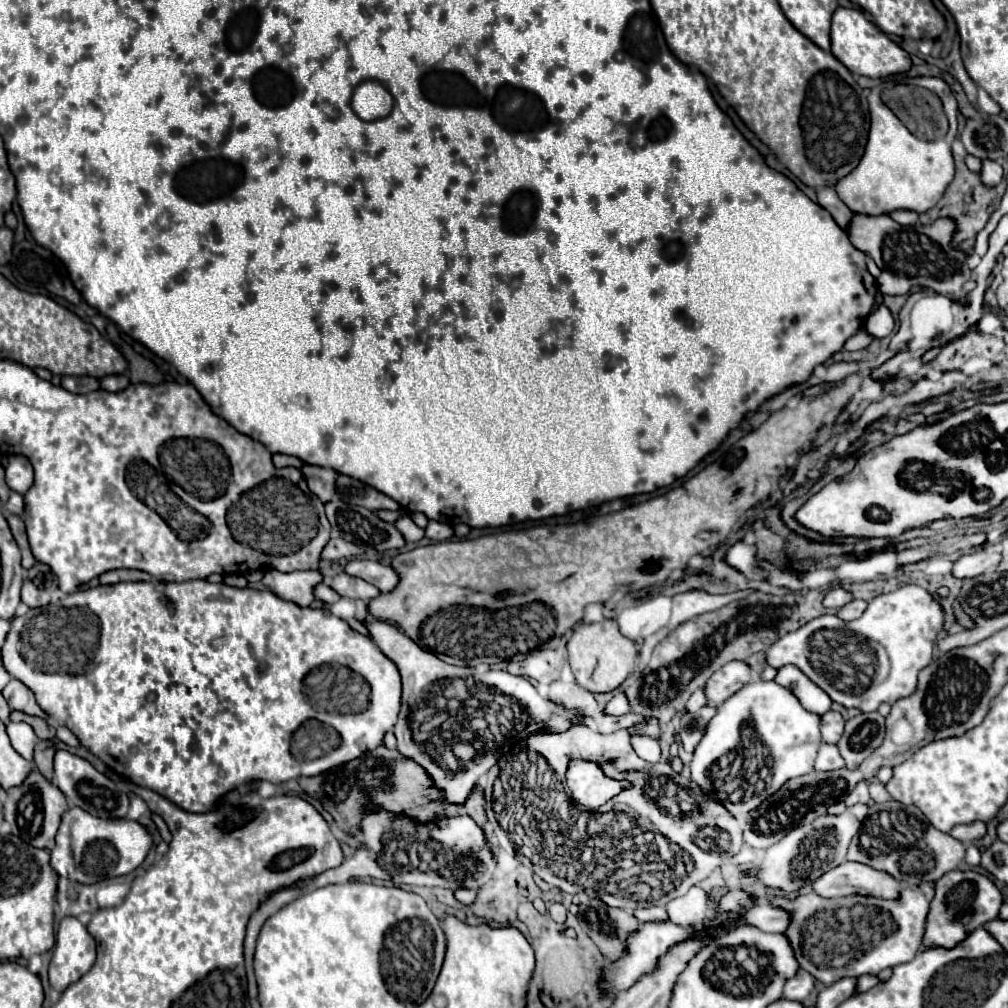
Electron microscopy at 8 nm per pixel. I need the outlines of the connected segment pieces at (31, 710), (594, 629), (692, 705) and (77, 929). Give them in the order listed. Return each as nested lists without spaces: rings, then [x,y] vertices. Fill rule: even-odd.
[[[11,679],[11,681],[5,685],[3,695],[5,695],[5,699],[9,701],[9,707],[11,707],[11,709],[23,711],[23,713],[27,713],[27,715],[45,717],[45,719],[49,721],[49,715],[37,705],[33,691],[31,691],[27,685],[23,685],[19,679]]]
[[[605,619],[601,623],[579,625],[575,629],[573,637],[567,643],[567,661],[581,687],[591,693],[609,693],[617,689],[633,671],[637,661],[637,647],[631,639],[621,635],[617,621]]]
[[[697,689],[691,697],[689,697],[689,701],[687,701],[687,711],[689,713],[693,713],[693,711],[697,711],[697,709],[701,709],[701,707],[705,707],[707,705],[707,697],[705,697],[705,693],[703,693],[703,689]]]
[[[65,917],[59,923],[53,959],[49,965],[49,981],[57,991],[65,991],[73,981],[81,979],[95,963],[97,943],[77,917]]]

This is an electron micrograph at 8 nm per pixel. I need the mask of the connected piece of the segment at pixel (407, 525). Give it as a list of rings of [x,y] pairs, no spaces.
[[[403,513],[403,515],[395,521],[395,527],[397,527],[399,533],[405,537],[405,541],[419,541],[419,539],[425,535],[425,531],[419,529],[419,527],[413,523],[413,519],[409,517],[409,513]]]

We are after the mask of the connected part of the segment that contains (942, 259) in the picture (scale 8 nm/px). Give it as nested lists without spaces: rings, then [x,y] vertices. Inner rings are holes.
[[[853,215],[847,227],[851,243],[873,257],[881,267],[877,283],[883,295],[905,295],[911,287],[927,287],[961,305],[967,305],[961,301],[965,297],[963,285],[973,279],[973,271],[967,265],[967,253],[951,247],[957,231],[955,219],[939,217],[929,225],[899,225],[889,215]]]

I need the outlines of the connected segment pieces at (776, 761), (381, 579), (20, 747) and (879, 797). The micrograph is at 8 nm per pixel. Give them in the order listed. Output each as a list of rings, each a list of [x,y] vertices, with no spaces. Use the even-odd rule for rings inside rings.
[[[757,681],[757,683],[749,683],[745,685],[741,691],[737,691],[733,697],[729,697],[727,701],[723,701],[713,719],[707,723],[707,729],[703,733],[703,739],[699,741],[695,753],[693,753],[693,761],[691,761],[691,781],[697,783],[705,793],[713,791],[711,789],[711,779],[709,779],[709,765],[713,761],[717,761],[717,757],[733,751],[739,741],[741,741],[741,727],[749,723],[753,725],[757,739],[767,747],[769,755],[773,757],[773,767],[769,781],[765,783],[765,789],[761,793],[757,793],[755,797],[751,797],[747,803],[731,803],[729,799],[723,799],[721,803],[725,805],[725,809],[733,815],[747,815],[751,809],[755,809],[761,801],[765,801],[767,797],[771,797],[773,793],[777,793],[785,781],[793,779],[793,777],[801,777],[807,775],[814,769],[817,751],[821,747],[821,733],[819,733],[819,715],[809,713],[807,709],[801,707],[801,703],[797,701],[797,697],[781,687],[775,681]]]
[[[351,559],[345,565],[345,573],[373,583],[383,593],[395,589],[395,585],[399,581],[397,573],[393,573],[393,567],[383,565],[379,561],[367,561],[367,559],[365,561],[363,559]]]
[[[7,721],[7,733],[9,733],[13,749],[17,749],[17,753],[21,753],[21,757],[31,761],[33,759],[33,747],[37,743],[37,735],[33,733],[33,729],[27,723]]]
[[[879,781],[869,783],[869,793],[871,793],[871,799],[873,799],[875,803],[885,803],[885,801],[891,799],[889,791],[887,791],[887,789],[883,787],[883,783],[879,783]]]

